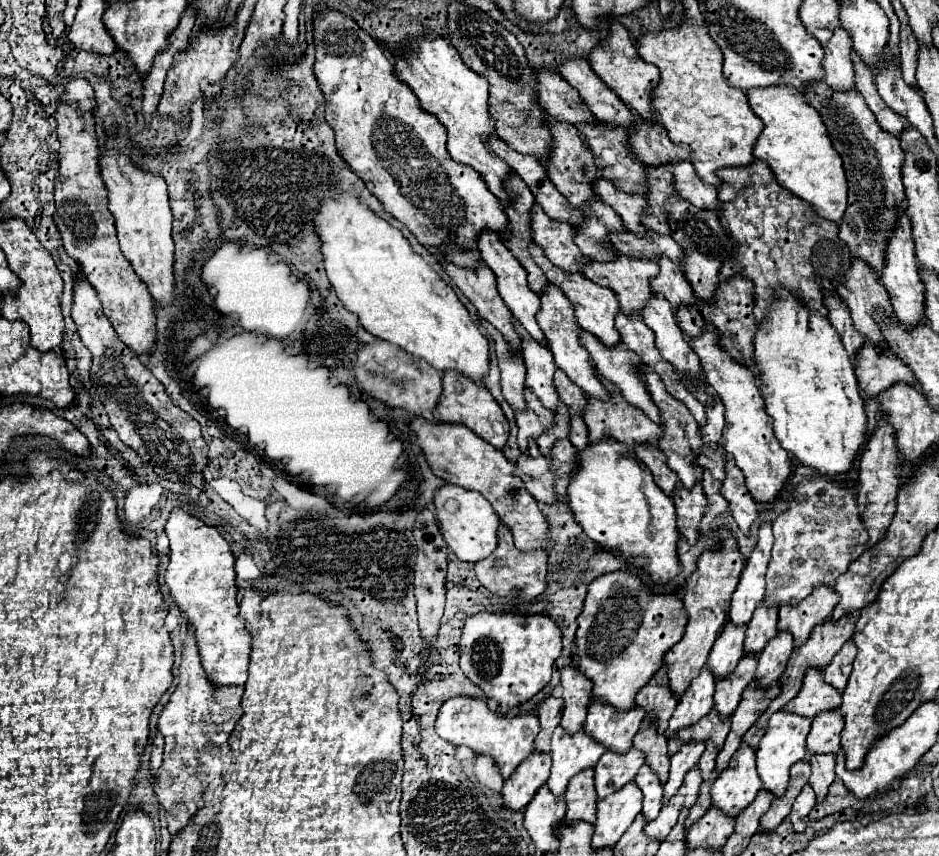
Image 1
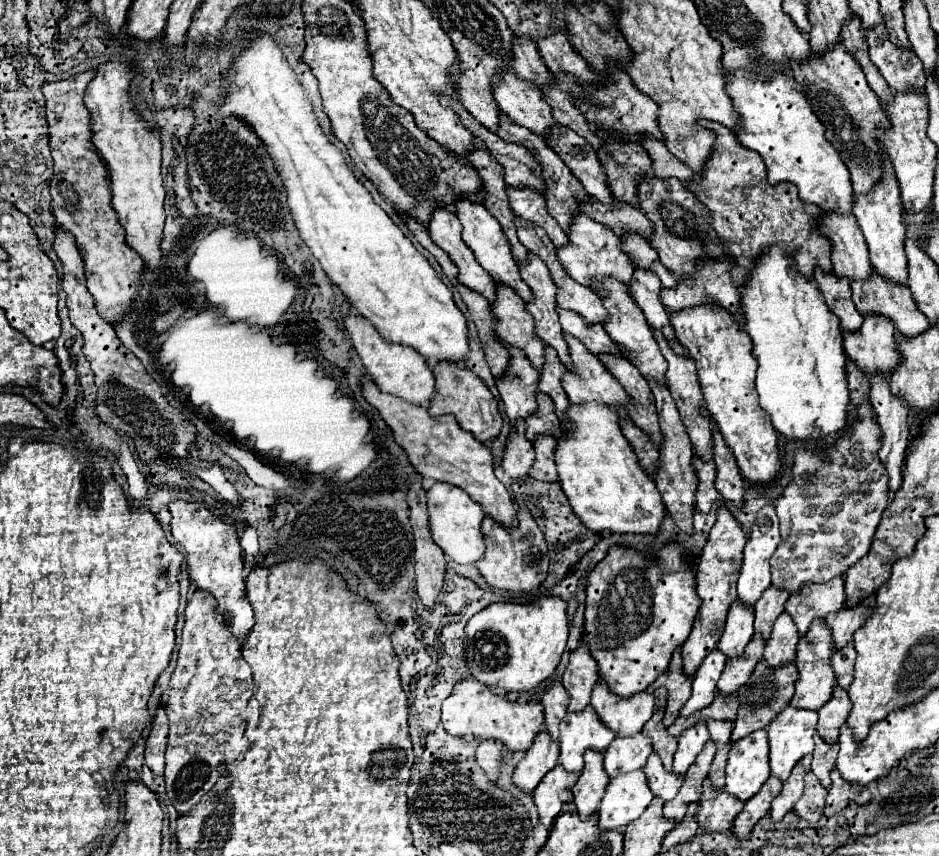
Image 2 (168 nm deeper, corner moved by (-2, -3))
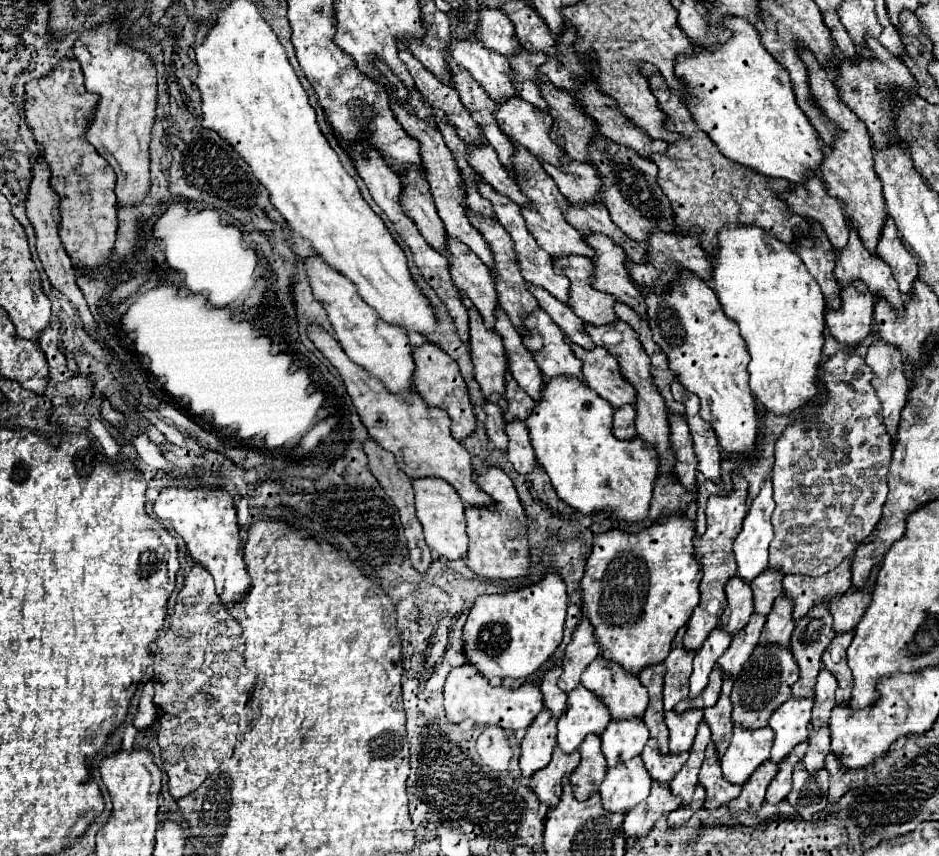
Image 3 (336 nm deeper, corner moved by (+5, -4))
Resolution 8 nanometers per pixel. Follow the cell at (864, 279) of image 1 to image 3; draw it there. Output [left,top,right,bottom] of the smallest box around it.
[785,175,849,249]

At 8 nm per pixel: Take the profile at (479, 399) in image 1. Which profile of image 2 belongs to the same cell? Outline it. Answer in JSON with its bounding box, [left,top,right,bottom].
[430,360,502,442]

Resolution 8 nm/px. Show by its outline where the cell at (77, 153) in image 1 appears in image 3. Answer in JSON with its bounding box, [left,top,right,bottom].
[25,59,117,273]

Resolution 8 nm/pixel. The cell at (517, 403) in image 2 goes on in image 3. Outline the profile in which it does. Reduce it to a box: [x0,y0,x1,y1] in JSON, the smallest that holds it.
[463,295,509,399]

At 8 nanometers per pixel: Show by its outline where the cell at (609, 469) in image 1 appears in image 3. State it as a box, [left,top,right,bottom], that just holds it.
[525,377,657,523]

